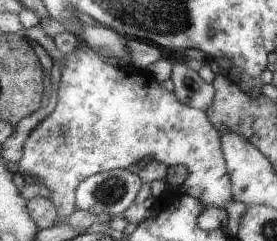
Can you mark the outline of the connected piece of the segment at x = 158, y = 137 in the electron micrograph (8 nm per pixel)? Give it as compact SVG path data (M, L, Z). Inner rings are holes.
M38 22L36 25L26 29L25 36L27 36L31 41L36 41L51 57L53 62L57 64L62 64L62 70L60 72L60 85L54 94L57 97L56 106L54 111L45 117L29 134L27 140L25 140L22 148L21 159L18 161L20 172L23 174L28 174L34 177L38 177L40 182L47 185L52 192L53 204L58 208L58 214L61 218L69 218L75 214L75 210L78 209L78 204L76 203L76 192L78 186L90 176L102 173L103 171L110 171L113 169L129 169L131 164L137 161L145 160L145 158L151 158L153 161L162 162L168 167L183 165L187 167L187 180L181 184L179 187L179 192L185 193L187 195L193 196L202 203L206 205L213 205L226 210L227 204L229 204L234 198L234 186L233 181L230 177L230 172L228 171L226 165L226 156L224 155L222 149L222 134L215 128L212 120L207 116L204 110L197 110L183 104L179 98L177 98L177 90L174 92L167 92L159 82L150 78L144 69L137 69L129 66L115 65L109 62L109 58L103 56L100 52L97 52L94 48L91 48L87 43L81 43L80 45L70 53L65 54L55 42L55 39L46 31L43 23Z

